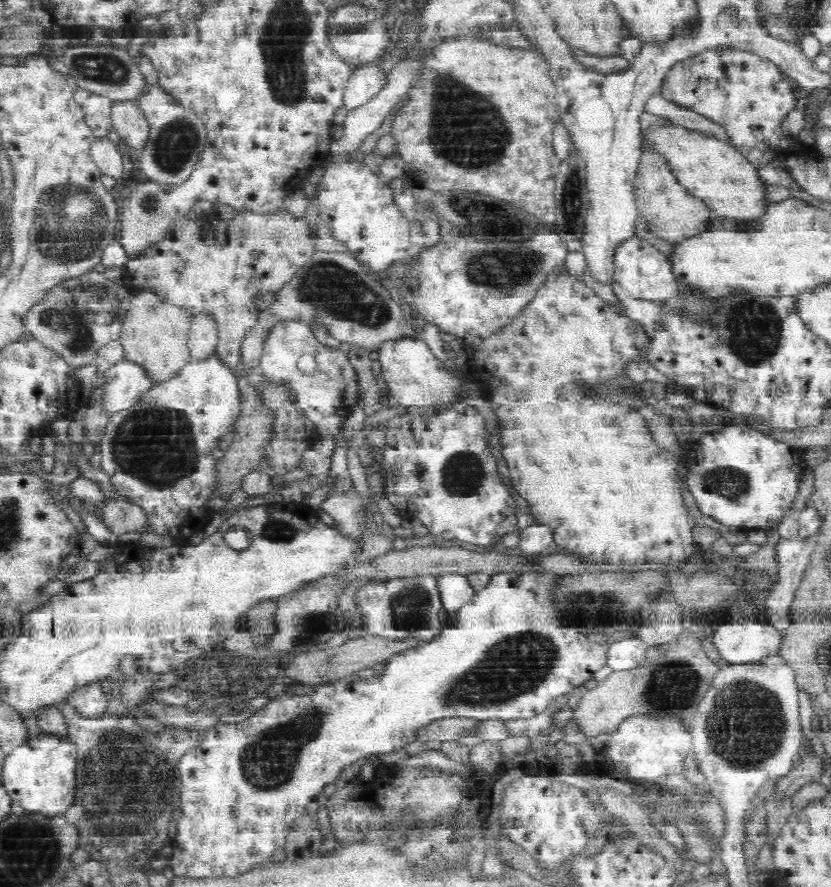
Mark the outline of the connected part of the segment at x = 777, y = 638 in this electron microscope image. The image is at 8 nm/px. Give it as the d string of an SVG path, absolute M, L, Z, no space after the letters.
M734 620L721 624L712 636L725 661L737 667L756 663L782 648L782 630L758 620Z

